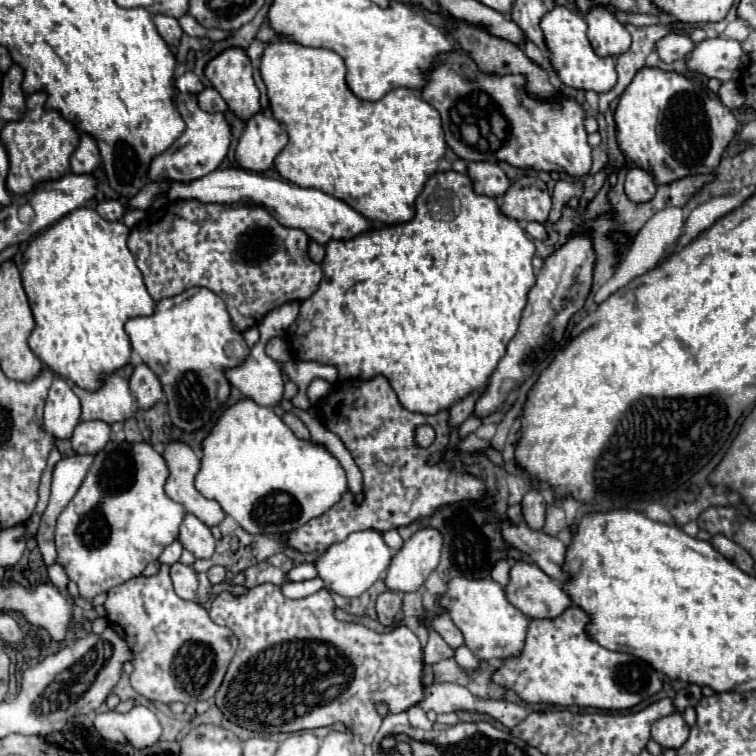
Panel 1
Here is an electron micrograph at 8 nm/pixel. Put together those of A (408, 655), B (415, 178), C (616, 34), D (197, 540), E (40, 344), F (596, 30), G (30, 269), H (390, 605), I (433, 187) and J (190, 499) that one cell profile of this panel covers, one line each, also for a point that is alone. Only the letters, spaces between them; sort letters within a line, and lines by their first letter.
A
B
C F
D
E G
H
I
J

